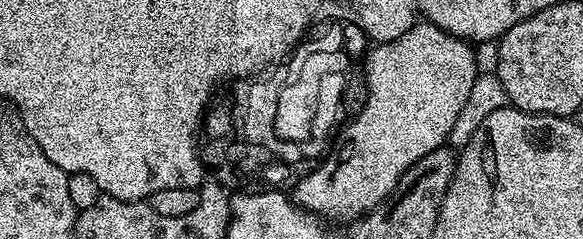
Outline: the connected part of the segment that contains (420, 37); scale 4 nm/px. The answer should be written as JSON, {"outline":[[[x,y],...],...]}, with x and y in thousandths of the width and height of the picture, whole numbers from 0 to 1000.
{"outline":[[[715,92],[708,117],[696,126],[696,142],[690,142],[690,159],[647,180],[638,205],[640,218],[621,251],[624,351],[631,364],[624,456],[612,477],[611,502],[600,506],[585,544],[569,640],[537,720],[525,724],[509,762],[504,799],[504,833],[515,866],[557,925],[611,929],[659,849],[679,791],[690,728],[696,728],[710,678],[731,661],[738,628],[751,628],[768,603],[772,544],[779,544],[779,510],[786,510],[786,477],[792,477],[792,444],[799,444],[799,410],[806,410],[806,377],[813,377],[820,314],[818,205],[804,172],[774,151],[751,109]]]}

